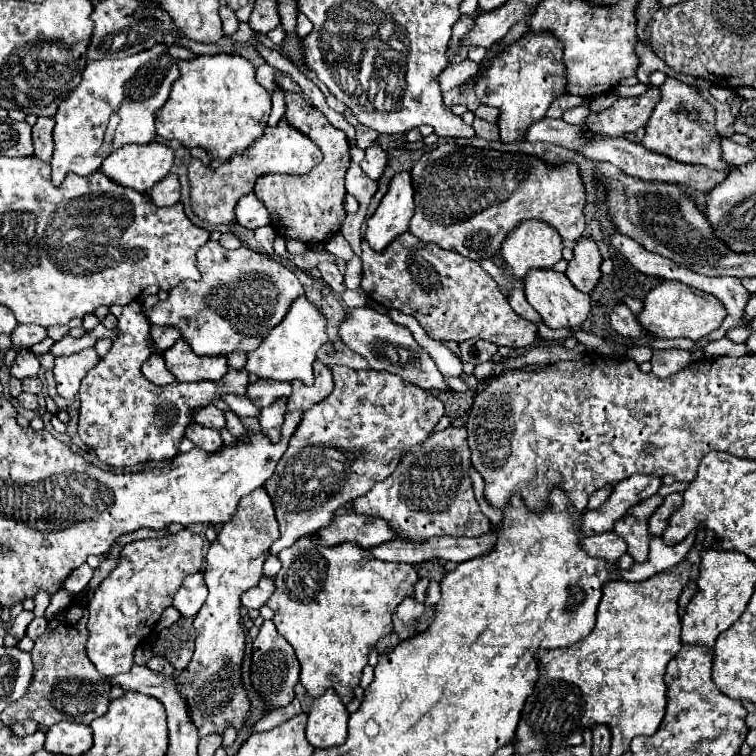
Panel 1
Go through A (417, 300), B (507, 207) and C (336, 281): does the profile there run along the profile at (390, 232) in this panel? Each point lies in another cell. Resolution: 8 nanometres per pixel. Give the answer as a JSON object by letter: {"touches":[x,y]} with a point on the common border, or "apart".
{"A":{"touches":[386,246]},"B":{"touches":[413,200]},"C":"apart"}

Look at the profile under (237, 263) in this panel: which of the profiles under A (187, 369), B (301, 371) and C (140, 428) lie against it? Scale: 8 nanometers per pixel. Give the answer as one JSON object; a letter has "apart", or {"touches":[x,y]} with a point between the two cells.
{"A":{"touches":[198,354]},"B":{"touches":[277,325]},"C":{"touches":[146,318]}}

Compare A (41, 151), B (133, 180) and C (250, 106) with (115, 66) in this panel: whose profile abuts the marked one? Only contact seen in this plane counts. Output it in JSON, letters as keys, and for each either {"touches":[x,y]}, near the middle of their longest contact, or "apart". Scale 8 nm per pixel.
{"A":{"touches":[52,140]},"B":{"touches":[124,146]},"C":{"touches":[169,93]}}

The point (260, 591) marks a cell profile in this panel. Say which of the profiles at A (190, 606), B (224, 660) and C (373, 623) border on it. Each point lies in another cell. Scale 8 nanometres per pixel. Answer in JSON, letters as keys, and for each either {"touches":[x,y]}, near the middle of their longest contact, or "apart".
{"A":"apart","B":{"touches":[247,590]},"C":{"touches":[273,591]}}

